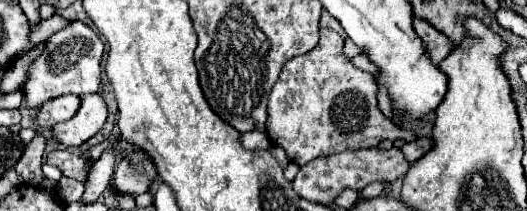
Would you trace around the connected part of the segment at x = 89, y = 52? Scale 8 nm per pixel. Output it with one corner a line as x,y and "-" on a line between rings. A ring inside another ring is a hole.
71,21
67,27
53,33
45,41
43,53
29,67
27,79
21,87
23,103
29,109
39,109
49,99
55,99
67,93
73,93
79,97
95,93
101,81
101,69
99,69
101,53
103,53
103,43
97,37
97,33
83,21

